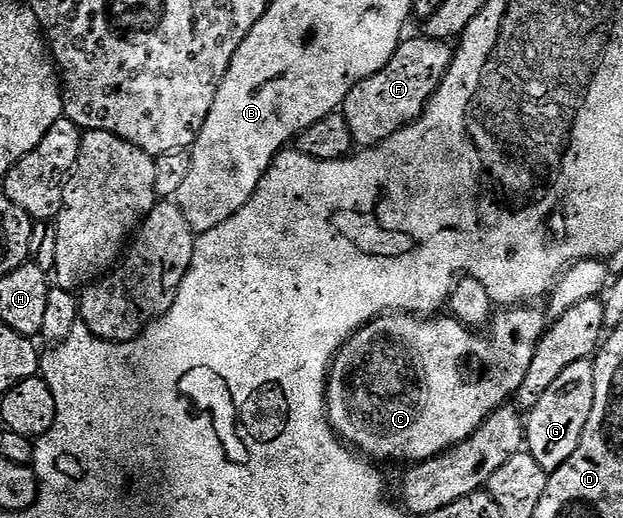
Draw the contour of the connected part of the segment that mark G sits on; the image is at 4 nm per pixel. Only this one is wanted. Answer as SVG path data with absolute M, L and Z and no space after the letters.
M591 360L579 361L566 367L556 382L538 399L538 403L526 417L526 449L527 452L542 463L549 471L562 467L574 451L578 451L582 431L586 431L586 423L590 419L590 411L594 411L595 364Z

